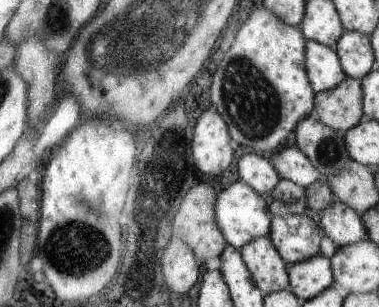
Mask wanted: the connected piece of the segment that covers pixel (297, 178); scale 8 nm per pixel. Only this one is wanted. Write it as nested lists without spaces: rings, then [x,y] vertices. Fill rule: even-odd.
[[[297,146],[277,151],[276,155],[271,155],[269,164],[276,170],[279,178],[299,186],[310,186],[320,177],[319,171]]]

